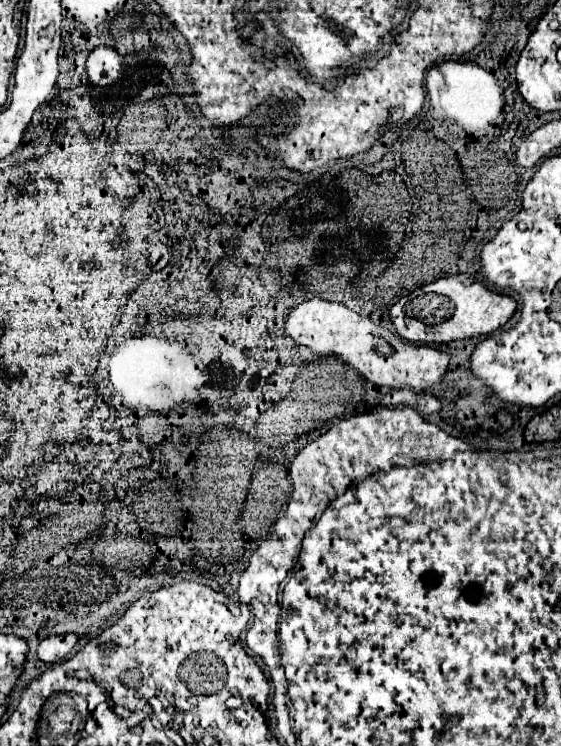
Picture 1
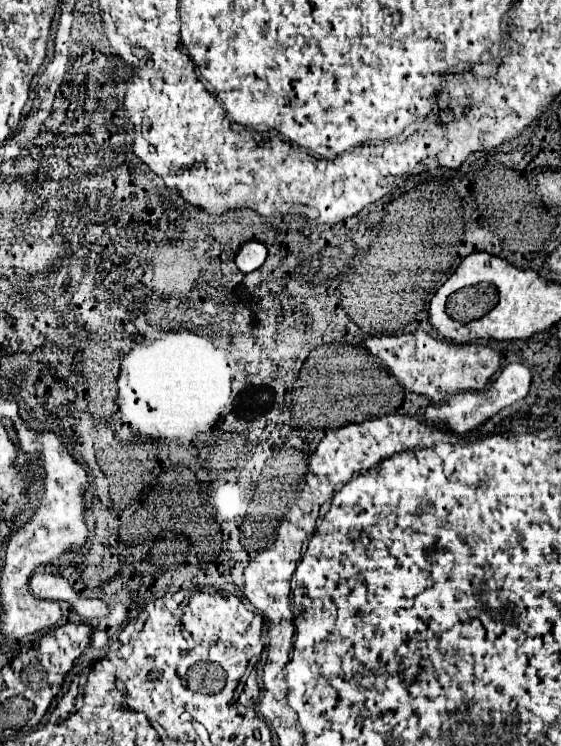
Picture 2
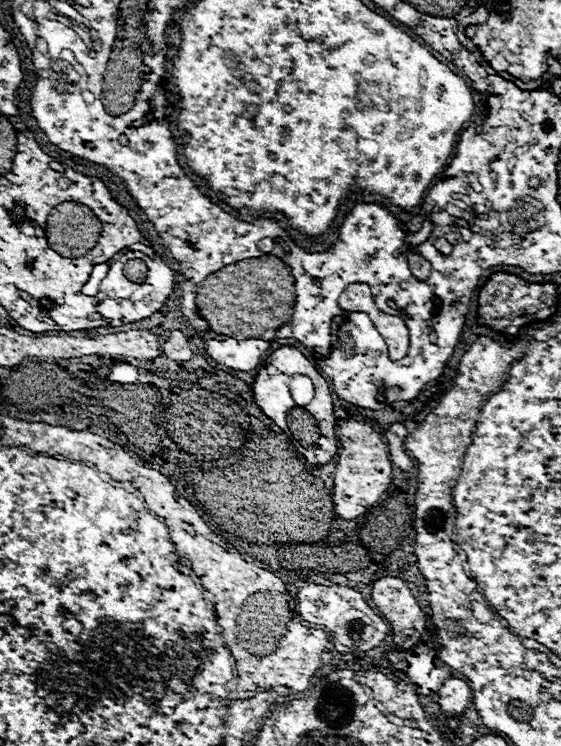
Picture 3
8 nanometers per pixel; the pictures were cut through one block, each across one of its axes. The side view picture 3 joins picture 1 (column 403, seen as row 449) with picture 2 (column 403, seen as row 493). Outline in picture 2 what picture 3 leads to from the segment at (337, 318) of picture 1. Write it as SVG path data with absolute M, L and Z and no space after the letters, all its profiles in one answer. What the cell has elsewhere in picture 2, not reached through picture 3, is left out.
M426 332L402 336L372 336L366 338L362 346L372 356L380 358L390 368L392 376L396 376L406 390L422 394L430 398L434 404L442 404L458 392L482 390L500 366L500 354L488 346L442 342L428 336Z

